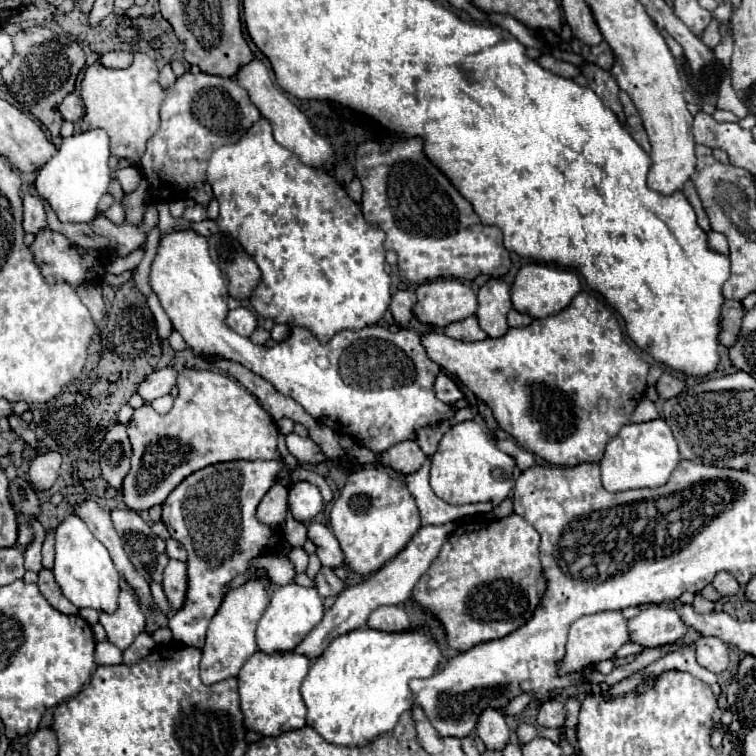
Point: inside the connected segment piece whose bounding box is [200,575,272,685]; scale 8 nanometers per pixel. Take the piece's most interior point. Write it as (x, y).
(230, 642)

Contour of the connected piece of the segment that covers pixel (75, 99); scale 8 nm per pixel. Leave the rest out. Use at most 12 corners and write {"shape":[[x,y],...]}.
{"shape":[[76,93],[66,95],[60,113],[72,123],[84,117],[84,103]]}

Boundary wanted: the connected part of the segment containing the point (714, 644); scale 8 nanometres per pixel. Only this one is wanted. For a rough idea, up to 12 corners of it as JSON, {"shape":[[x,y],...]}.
{"shape":[[718,637],[692,643],[696,661],[712,673],[730,662],[729,646]]}

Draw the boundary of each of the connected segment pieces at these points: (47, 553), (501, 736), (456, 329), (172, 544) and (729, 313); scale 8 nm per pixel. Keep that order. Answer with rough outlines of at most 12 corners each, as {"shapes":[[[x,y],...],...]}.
{"shapes":[[[48,531],[42,543],[42,565],[52,569],[54,531]],[[496,709],[480,715],[474,735],[490,751],[510,741],[504,715]],[[474,315],[446,325],[444,333],[460,341],[482,341],[488,335]],[[176,539],[166,541],[170,559],[186,561],[186,549]],[[740,301],[722,309],[720,343],[734,345],[740,333]]]}

